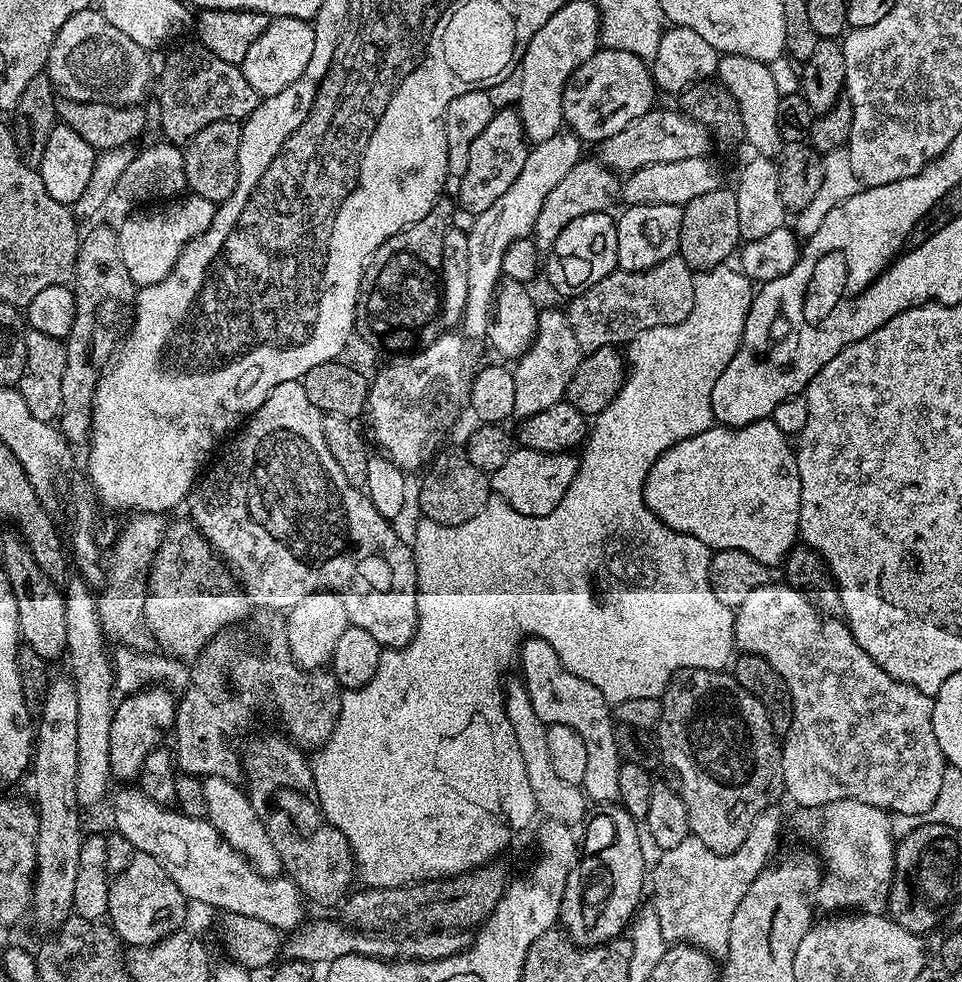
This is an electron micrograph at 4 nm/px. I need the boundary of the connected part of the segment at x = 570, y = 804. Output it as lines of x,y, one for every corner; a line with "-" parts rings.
523,679
510,680
503,685
504,709
508,712
514,738
518,741
518,750
522,754
522,766
526,766
526,778
530,782
530,790
534,790
536,807
543,815
544,812
548,815
545,817
549,821
576,826
580,819
583,821
589,815
590,801
585,796
581,785
562,782
562,778
558,778
546,743
548,725
542,722
542,718
538,718
538,714
534,714
534,705
530,703
530,694
526,690

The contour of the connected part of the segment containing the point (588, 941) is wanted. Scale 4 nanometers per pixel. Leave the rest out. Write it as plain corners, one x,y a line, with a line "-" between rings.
619,803
610,804
599,809
600,816
593,815
587,821
588,829
582,836
582,851
572,867
570,878
566,878
566,894
562,894
559,927
582,948
595,948
598,944
606,944
615,940
620,932
631,925
642,901
646,896
646,868
644,872
644,848
640,845
640,832
637,821

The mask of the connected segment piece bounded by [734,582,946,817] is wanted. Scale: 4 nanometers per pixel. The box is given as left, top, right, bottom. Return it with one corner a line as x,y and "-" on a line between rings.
769,582
758,586
758,590
753,590
740,607
734,612
734,644
741,653
758,655
773,666
785,679
786,686
793,698
793,722
787,735
782,740
782,774
784,775
784,790
787,799
792,799
796,806
800,808
817,808
830,802
839,800
857,800
866,802
870,806
883,808
889,814
897,812
900,816
920,816
923,817
934,806
938,794
942,790
942,778
946,761
942,750
938,746
938,738
934,738
934,726
932,725
932,702
933,697
922,694
914,686
906,682
898,682
858,646
854,634
849,630
847,623
843,619
833,618
831,615
822,613
809,599
804,592
791,588
783,582

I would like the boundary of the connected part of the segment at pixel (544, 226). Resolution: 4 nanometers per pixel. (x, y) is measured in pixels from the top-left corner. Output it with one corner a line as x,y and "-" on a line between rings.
582,158
575,164
574,169
550,190
549,197
542,202
542,209
538,212
538,219
532,228
532,239
536,248
542,254
550,252
558,235
570,222
584,214
609,211
621,192
622,182
617,173
601,164
599,159

